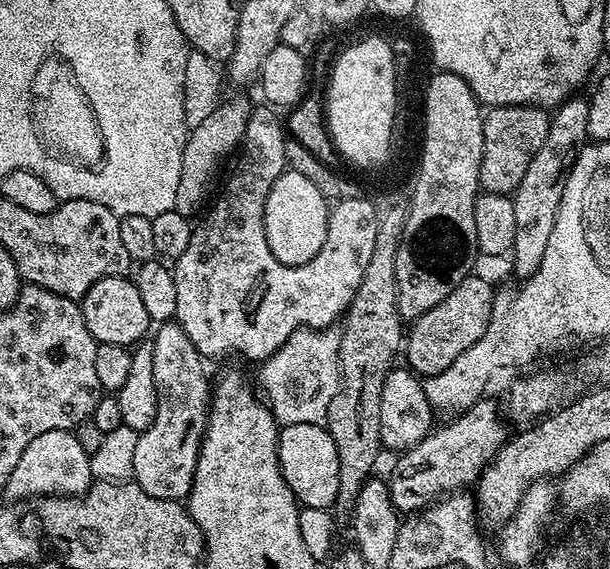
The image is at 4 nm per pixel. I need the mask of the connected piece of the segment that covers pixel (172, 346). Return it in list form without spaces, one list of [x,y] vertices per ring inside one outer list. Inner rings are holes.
[[[177,322],[163,324],[154,329],[149,342],[153,346],[153,382],[157,382],[157,418],[153,418],[153,426],[139,433],[137,446],[134,447],[132,477],[134,483],[145,490],[145,494],[153,494],[153,498],[186,501],[191,493],[193,478],[197,470],[199,447],[203,441],[203,432],[207,429],[207,413],[209,411],[209,395],[213,388],[207,384],[207,372],[203,369],[204,357],[200,356],[197,346],[189,342],[189,334]]]

